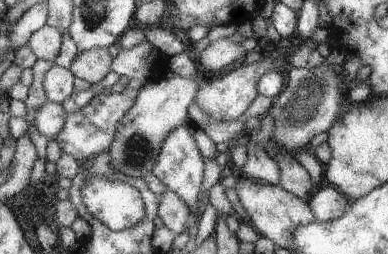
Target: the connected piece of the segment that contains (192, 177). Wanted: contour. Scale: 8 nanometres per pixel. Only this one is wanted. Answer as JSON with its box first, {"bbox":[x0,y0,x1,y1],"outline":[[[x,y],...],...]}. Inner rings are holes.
{"bbox":[152,123,204,217],"outline":[[[182,123],[166,137],[165,143],[161,146],[157,164],[152,171],[152,174],[159,178],[168,190],[175,192],[189,206],[191,213],[197,217],[198,207],[196,202],[199,201],[201,196],[200,187],[203,183],[204,159],[189,129]]]}

